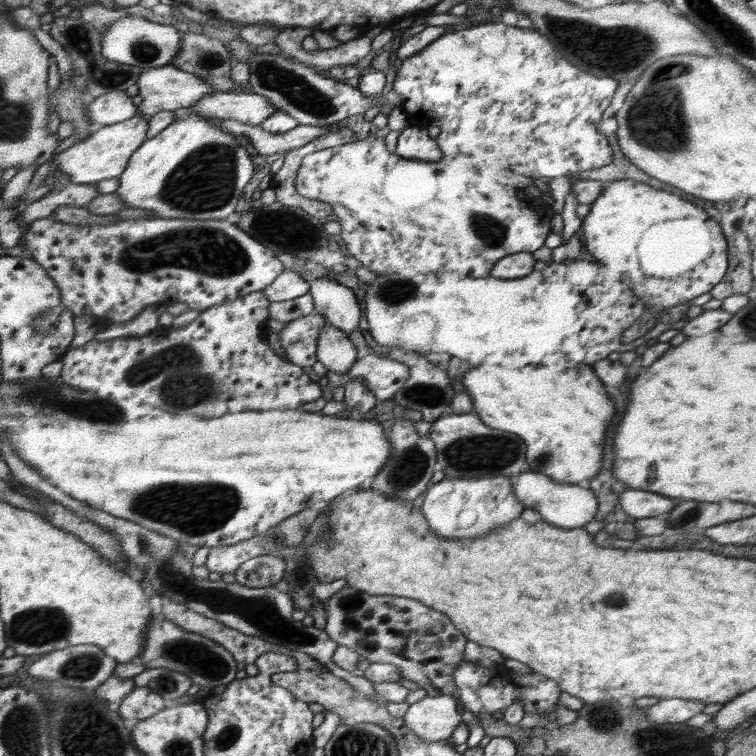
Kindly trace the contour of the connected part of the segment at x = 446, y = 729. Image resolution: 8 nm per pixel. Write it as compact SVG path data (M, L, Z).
M427 694L422 700L409 704L402 720L424 740L444 741L454 734L462 722L462 709L457 695L432 697Z

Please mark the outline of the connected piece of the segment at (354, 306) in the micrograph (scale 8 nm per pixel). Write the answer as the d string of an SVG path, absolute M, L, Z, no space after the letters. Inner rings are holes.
M320 277L311 282L309 293L313 298L313 312L326 317L330 326L348 335L357 328L362 308L354 289L334 278Z

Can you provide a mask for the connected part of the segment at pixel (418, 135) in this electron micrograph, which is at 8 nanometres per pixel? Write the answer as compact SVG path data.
M407 127L400 132L395 148L396 157L436 162L442 158L437 139L432 139L422 127Z

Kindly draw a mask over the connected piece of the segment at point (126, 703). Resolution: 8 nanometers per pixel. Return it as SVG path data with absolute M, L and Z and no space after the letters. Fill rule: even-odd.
M135 686L134 690L122 699L117 712L124 720L126 718L144 720L164 710L167 704L168 703L152 689L146 686Z

